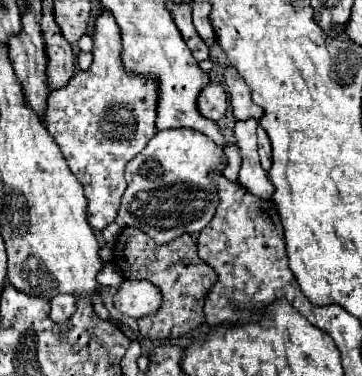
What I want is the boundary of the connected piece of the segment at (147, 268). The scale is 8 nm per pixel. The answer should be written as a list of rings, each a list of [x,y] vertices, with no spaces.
[[[124,228],[118,236],[114,250],[114,264],[124,278],[144,278],[162,290],[162,310],[152,316],[138,318],[138,328],[144,338],[166,340],[180,338],[204,324],[204,300],[210,288],[216,284],[218,274],[196,254],[196,242],[190,234],[158,246],[138,228]]]

